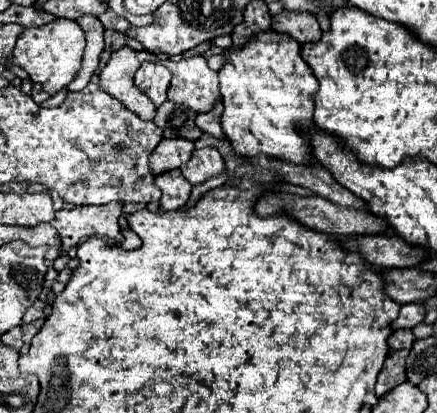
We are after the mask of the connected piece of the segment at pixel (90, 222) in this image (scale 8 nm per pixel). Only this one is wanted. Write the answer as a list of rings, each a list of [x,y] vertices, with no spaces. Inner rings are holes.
[[[111,202],[107,206],[77,206],[73,210],[59,210],[51,226],[61,236],[61,252],[67,254],[73,246],[89,236],[123,242],[123,236],[119,232],[119,216],[119,202]]]

